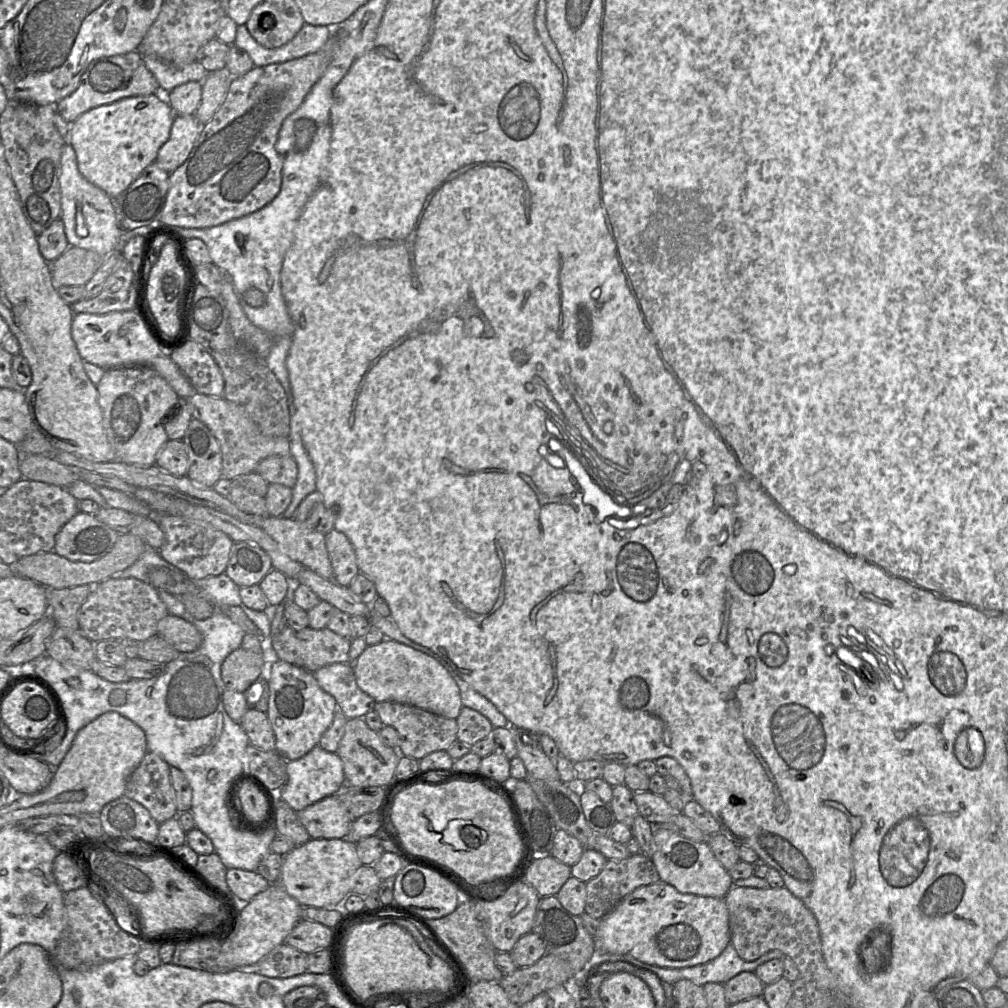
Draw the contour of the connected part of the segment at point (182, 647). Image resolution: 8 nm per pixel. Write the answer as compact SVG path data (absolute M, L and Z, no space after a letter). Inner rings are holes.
M170 614L158 622L157 635L180 653L196 651L203 642L202 634L193 624Z

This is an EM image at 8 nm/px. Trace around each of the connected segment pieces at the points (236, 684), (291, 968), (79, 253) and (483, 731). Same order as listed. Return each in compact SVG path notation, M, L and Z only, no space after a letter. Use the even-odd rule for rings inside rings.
M242 647L231 652L221 666L225 689L244 693L265 673L263 653L254 653Z
M281 944L254 965L254 971L271 978L289 978L307 971L307 955Z
M69 246L50 263L50 272L56 288L62 286L85 286L102 265L104 257L98 253Z
M462 707L457 721L457 740L472 746L476 742L489 737L494 729L491 722L476 710Z

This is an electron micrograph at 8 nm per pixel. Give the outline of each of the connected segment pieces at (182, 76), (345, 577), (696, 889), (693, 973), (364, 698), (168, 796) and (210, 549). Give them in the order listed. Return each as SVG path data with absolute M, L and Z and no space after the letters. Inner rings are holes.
M142 56L146 67L156 78L160 92L170 92L175 87L191 81L201 82L208 75L207 70L198 62L187 64L185 66L175 66L165 63L155 56Z
M335 528L325 535L325 539L334 581L349 588L353 579L360 573L355 549L349 538Z
M654 827L653 842L654 854L651 860L656 867L660 881L672 885L680 893L725 898L733 886L733 879L729 875L729 872L716 859L707 842L697 842L674 831L656 827Z
M729 942L721 954L711 961L691 967L664 968L644 963L631 955L621 956L620 961L629 962L635 966L647 969L655 973L662 982L674 984L679 980L687 979L703 986L709 982L725 984L737 974L750 971L754 972L762 963L774 959L783 958L779 950L771 950L754 961L743 960Z
M333 663L314 673L320 687L333 696L347 719L364 718L376 701L357 685L351 663Z
M147 751L130 775L124 796L144 806L159 824L178 816L171 766L159 755Z
M160 514L158 525L164 533L160 556L182 571L189 579L199 580L225 573L234 541L222 531L204 522L170 514Z

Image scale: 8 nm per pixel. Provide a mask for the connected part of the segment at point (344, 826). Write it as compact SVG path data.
M337 795L309 805L297 815L311 839L345 839L353 822Z

